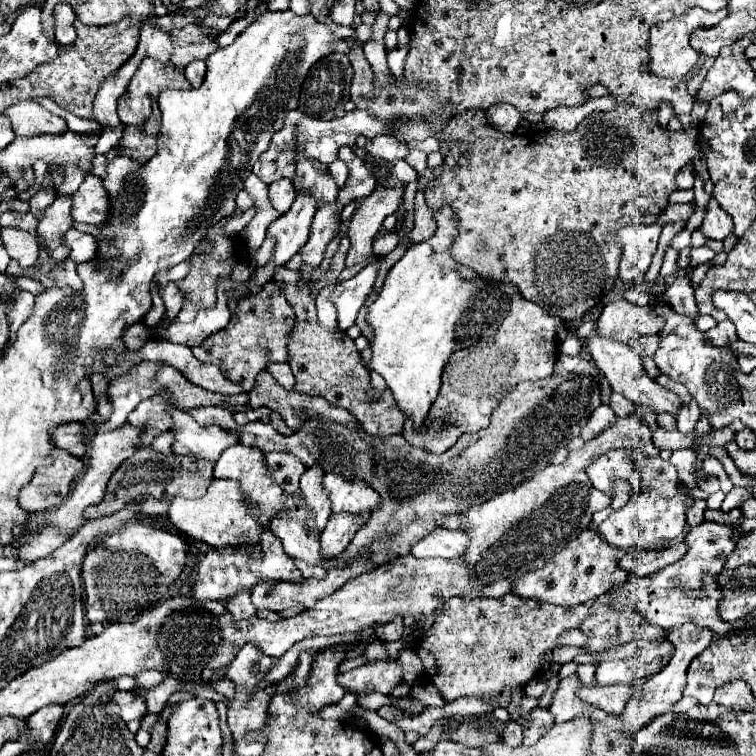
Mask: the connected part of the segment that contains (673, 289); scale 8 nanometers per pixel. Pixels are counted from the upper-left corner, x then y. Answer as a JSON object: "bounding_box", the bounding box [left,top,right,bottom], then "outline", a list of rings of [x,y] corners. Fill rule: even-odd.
{"bounding_box":[663,271,699,317],"outline":[[[683,271],[673,281],[673,285],[667,287],[663,299],[673,307],[673,311],[697,317],[699,311],[697,311],[695,297],[693,297],[693,287],[691,287],[691,271]]]}

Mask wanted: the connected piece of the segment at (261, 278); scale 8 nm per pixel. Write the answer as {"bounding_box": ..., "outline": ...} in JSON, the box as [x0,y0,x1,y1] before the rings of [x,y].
{"bounding_box":[255,193,317,285],"outline":[[[299,193],[291,209],[269,225],[269,235],[277,241],[277,247],[275,247],[273,259],[265,267],[257,269],[255,281],[259,285],[265,285],[267,281],[271,281],[273,271],[277,267],[283,267],[283,263],[289,261],[307,243],[309,227],[315,211],[317,211],[317,203],[313,195]]]}

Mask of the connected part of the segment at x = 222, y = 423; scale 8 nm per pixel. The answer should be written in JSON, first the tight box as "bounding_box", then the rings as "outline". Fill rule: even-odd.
{"bounding_box":[191,407,237,431],"outline":[[[199,407],[199,409],[193,409],[191,411],[191,417],[203,425],[203,427],[211,427],[211,425],[219,425],[223,429],[233,429],[237,431],[237,423],[233,421],[233,415],[231,411],[227,409],[221,409],[221,407]]]}

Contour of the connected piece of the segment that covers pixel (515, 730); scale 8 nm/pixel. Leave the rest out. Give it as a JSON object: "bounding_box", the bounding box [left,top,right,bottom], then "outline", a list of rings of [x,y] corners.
{"bounding_box":[413,713,523,753],"outline":[[[491,713],[469,715],[469,717],[449,717],[439,719],[433,729],[413,743],[417,753],[433,749],[439,741],[455,741],[465,747],[481,747],[495,741],[509,741],[511,747],[519,747],[523,739],[523,723],[511,721],[501,723]]]}

